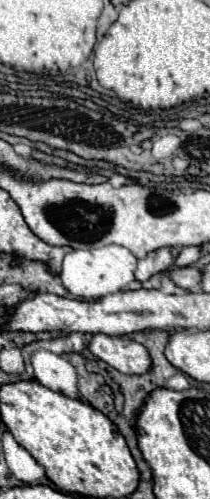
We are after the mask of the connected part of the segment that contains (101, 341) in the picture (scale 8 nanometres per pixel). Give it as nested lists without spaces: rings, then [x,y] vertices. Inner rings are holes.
[[[102,333],[94,335],[88,345],[88,351],[126,375],[146,373],[152,361],[148,349],[130,337],[110,337]]]

